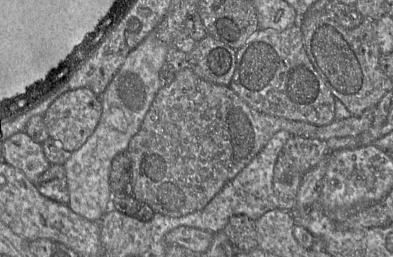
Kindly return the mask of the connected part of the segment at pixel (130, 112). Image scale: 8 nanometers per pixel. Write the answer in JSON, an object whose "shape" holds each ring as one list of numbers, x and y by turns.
{"shape":[[155,29,127,56,124,64,100,96,100,121,81,148,71,153,63,165,66,172,69,204,73,212,87,220,100,223,111,208,113,191,110,186,111,164,115,156,126,152,162,87,159,73,166,62,169,47,155,36]]}

